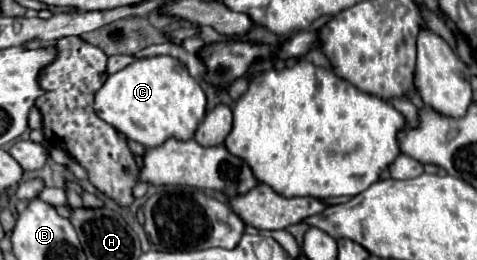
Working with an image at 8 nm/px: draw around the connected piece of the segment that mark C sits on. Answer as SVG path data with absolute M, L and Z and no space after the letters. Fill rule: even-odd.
M154 56L140 58L124 70L110 74L96 94L94 110L128 140L156 148L168 138L190 140L194 136L206 114L206 94L178 58Z

